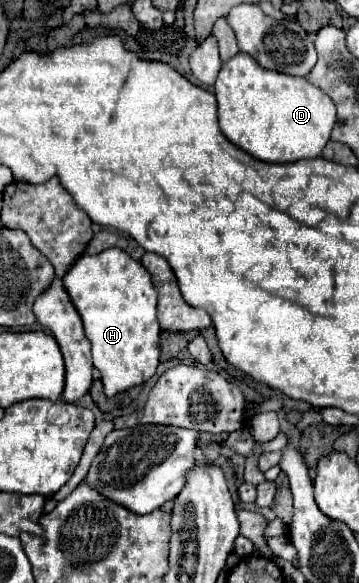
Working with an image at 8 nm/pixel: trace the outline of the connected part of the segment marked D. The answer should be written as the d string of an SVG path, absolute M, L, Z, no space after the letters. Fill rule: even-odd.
M243 52L223 64L215 82L215 96L219 102L219 128L225 138L263 162L285 164L303 158L319 158L321 150L329 142L335 124L335 104L321 88L311 86L309 80L299 80L281 72L263 70L259 68L259 64L255 64L251 56Z

